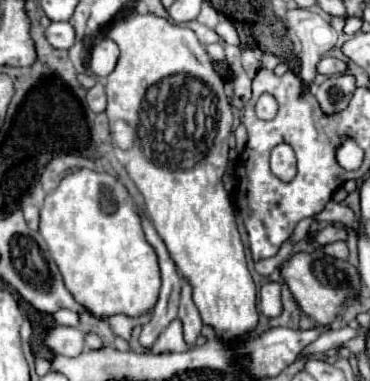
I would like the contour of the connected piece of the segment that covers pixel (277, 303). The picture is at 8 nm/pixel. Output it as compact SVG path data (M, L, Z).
M270 282L260 290L260 314L266 318L282 314L282 288L278 282Z

